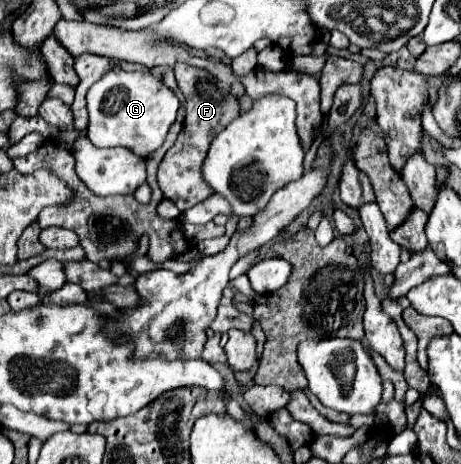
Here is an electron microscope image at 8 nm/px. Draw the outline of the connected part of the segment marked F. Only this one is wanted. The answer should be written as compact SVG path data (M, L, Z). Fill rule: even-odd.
M178 65L178 67L174 67L174 73L176 73L176 81L186 97L186 119L184 119L184 125L182 125L182 131L180 131L176 143L168 149L168 153L164 155L164 159L158 167L158 185L166 199L174 201L174 205L180 211L186 211L186 209L194 207L196 203L210 197L212 191L200 175L202 159L206 157L206 151L208 151L214 135L218 135L218 131L226 129L226 125L232 123L238 115L242 115L242 111L240 111L240 101L230 93L230 85L220 83L208 71L190 67L190 65Z

